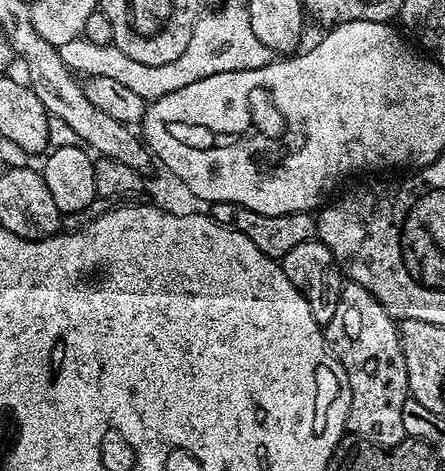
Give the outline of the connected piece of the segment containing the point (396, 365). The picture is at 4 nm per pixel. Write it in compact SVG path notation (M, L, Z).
M346 280L341 287L335 315L331 315L323 332L330 353L343 367L351 387L348 432L385 449L398 445L406 438L403 403L410 400L411 394L401 331L394 314L377 300L375 294L367 291L367 287Z

